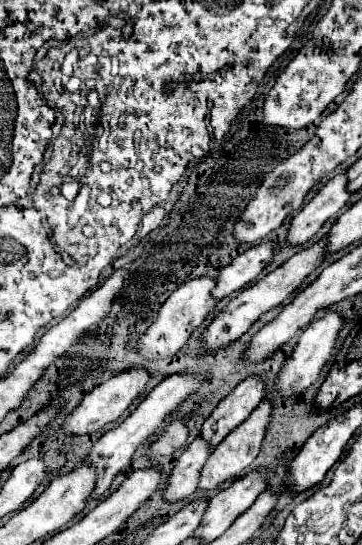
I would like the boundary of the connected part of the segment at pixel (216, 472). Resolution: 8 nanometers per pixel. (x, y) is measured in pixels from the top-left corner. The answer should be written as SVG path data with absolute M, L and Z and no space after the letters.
M262 401L256 411L252 411L252 415L240 423L230 435L224 437L224 441L212 451L210 459L204 463L202 471L200 471L200 483L198 483L198 489L204 489L204 491L212 491L216 487L220 487L222 483L226 481L234 481L246 467L250 467L250 463L256 459L256 455L260 453L260 443L264 439L264 431L268 427L268 421L270 421L270 411L272 411L272 405L268 401Z

